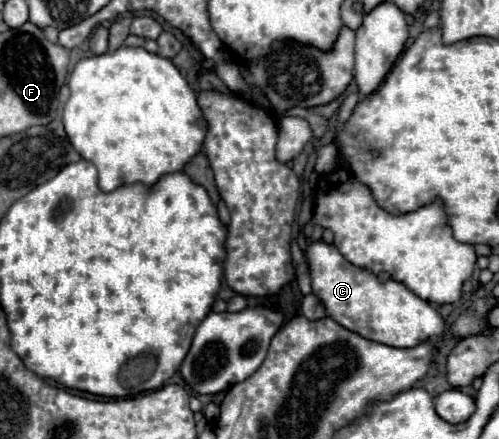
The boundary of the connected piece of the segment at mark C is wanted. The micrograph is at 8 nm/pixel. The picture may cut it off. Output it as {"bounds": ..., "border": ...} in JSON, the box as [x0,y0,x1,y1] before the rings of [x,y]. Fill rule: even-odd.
{"bounds":[306,240,444,348],"border":[[[320,240],[311,243],[306,250],[312,292],[320,298],[326,314],[340,326],[386,346],[412,348],[420,342],[430,342],[434,348],[440,346],[444,336],[442,316],[404,284],[396,280],[380,282],[372,272],[352,266],[342,258],[336,246]]]}

